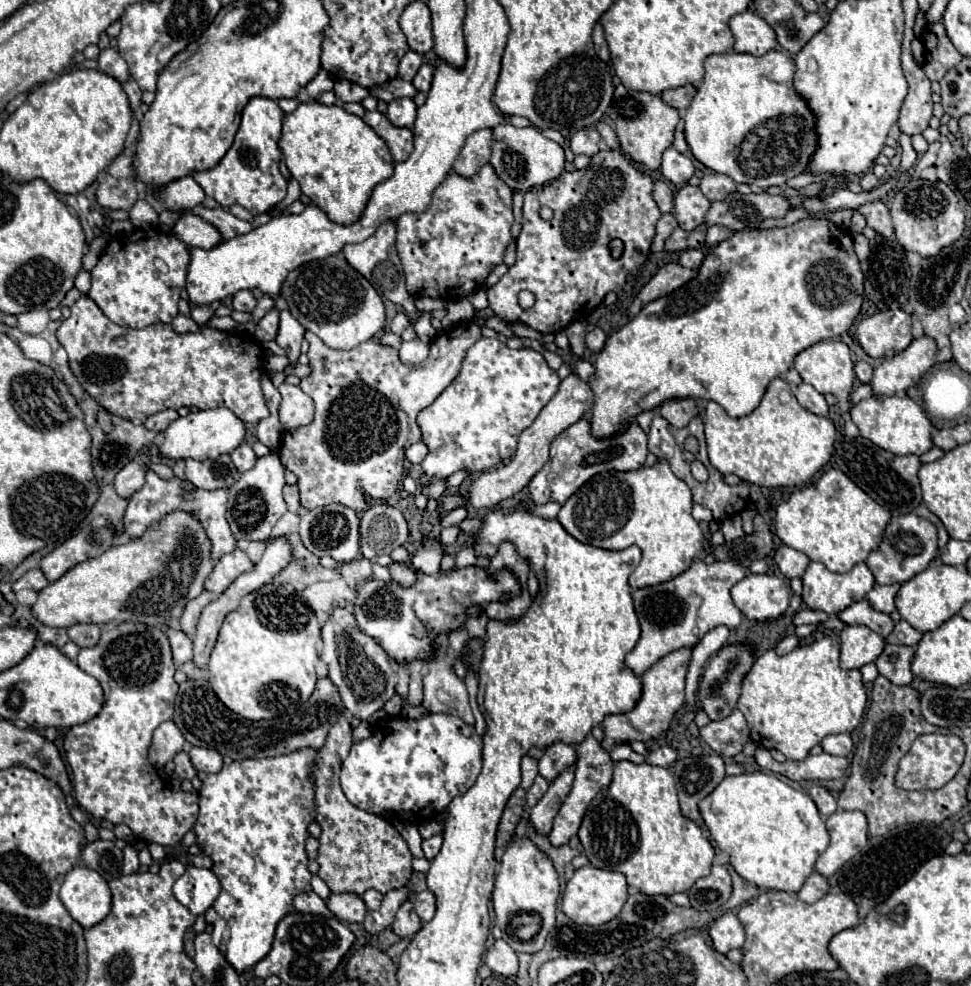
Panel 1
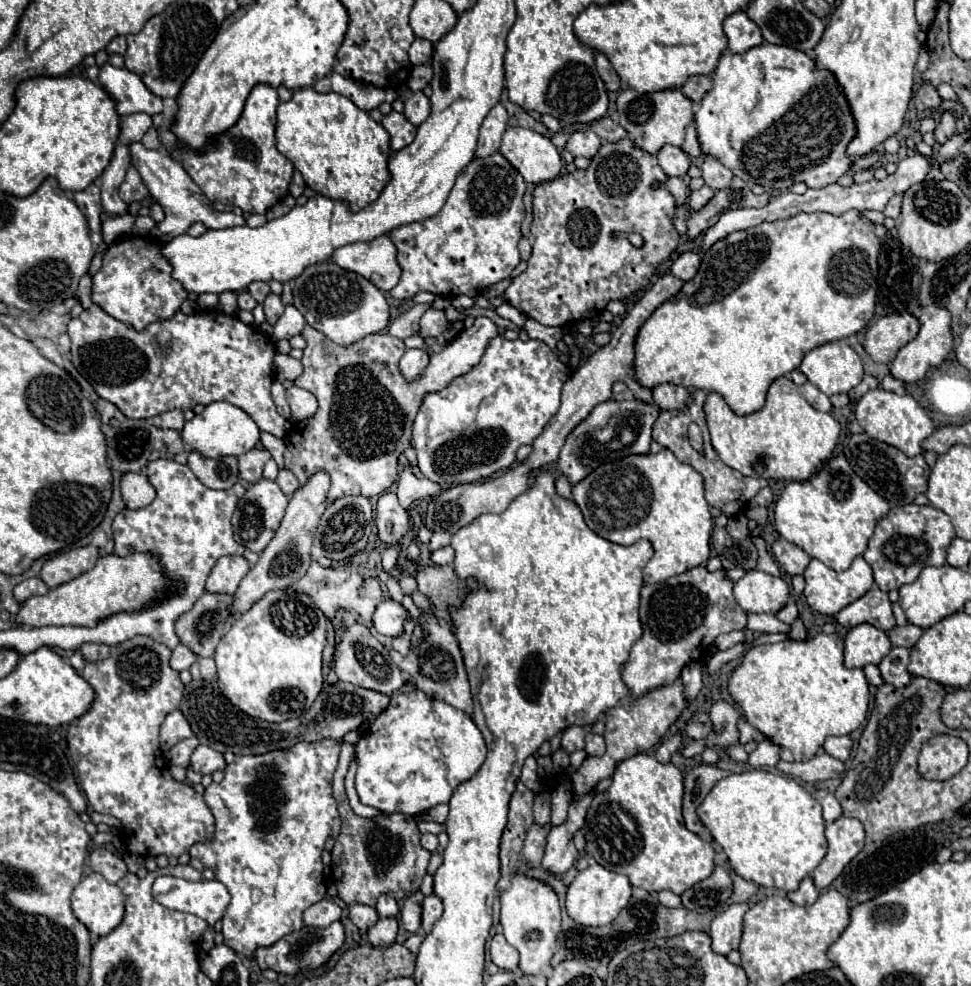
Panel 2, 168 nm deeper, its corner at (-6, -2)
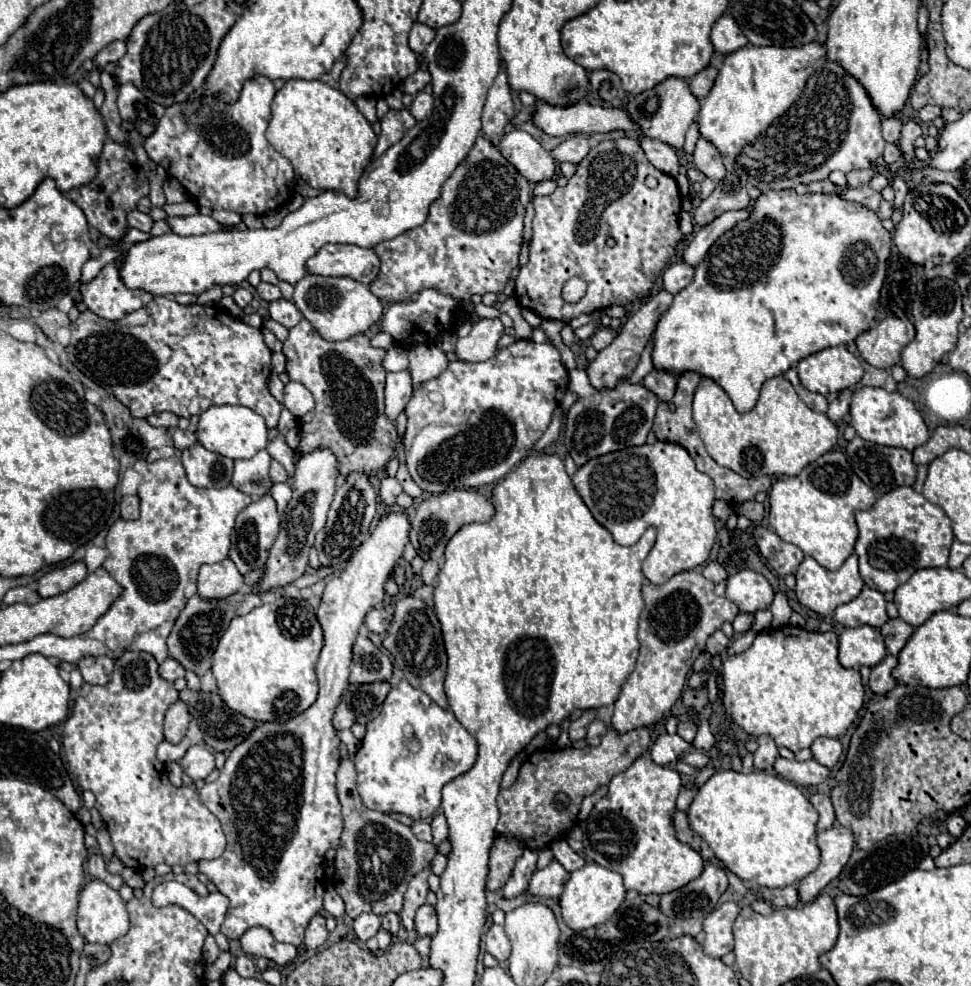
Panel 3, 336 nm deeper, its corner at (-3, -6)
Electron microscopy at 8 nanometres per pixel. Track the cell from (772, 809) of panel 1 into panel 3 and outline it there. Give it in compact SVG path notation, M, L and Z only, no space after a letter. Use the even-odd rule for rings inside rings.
M718 770L702 784L688 808L690 828L702 836L714 850L716 858L738 878L752 880L766 888L784 888L800 882L804 876L814 872L820 864L820 848L816 844L816 822L818 812L810 800L792 784L778 776L764 772L736 772Z

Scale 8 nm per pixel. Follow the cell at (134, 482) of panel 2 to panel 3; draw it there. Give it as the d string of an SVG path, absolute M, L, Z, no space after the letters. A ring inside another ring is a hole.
M124 496L120 508L122 508L122 518L124 520L136 520L140 516L140 500L138 500L138 496Z

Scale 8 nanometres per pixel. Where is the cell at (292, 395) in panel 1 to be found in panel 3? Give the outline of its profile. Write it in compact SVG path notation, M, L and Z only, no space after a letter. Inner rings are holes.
M290 380L284 388L284 402L282 404L296 418L302 418L306 412L310 412L314 408L314 398L312 398L312 392L304 384Z

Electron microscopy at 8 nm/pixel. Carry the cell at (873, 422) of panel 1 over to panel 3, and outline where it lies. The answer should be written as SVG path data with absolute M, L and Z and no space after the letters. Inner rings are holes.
M862 386L854 390L852 394L850 416L852 416L852 426L856 428L858 436L874 444L898 446L898 448L906 448L912 452L914 448L922 446L928 440L928 428L922 416L914 408L914 404L898 392L886 392L884 388Z

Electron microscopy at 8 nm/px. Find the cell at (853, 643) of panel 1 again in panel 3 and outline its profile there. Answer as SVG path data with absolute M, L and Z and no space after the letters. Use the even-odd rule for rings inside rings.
M858 626L846 628L840 634L840 652L838 660L844 668L876 666L886 656L886 644L878 628Z

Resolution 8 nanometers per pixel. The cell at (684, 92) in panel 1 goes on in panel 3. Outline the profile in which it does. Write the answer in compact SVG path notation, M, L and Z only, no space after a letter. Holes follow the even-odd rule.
M706 66L702 72L698 72L696 76L692 76L690 78L690 90L692 90L692 94L698 100L704 100L708 96L710 88L712 88L716 76L718 76L718 70L714 66Z

